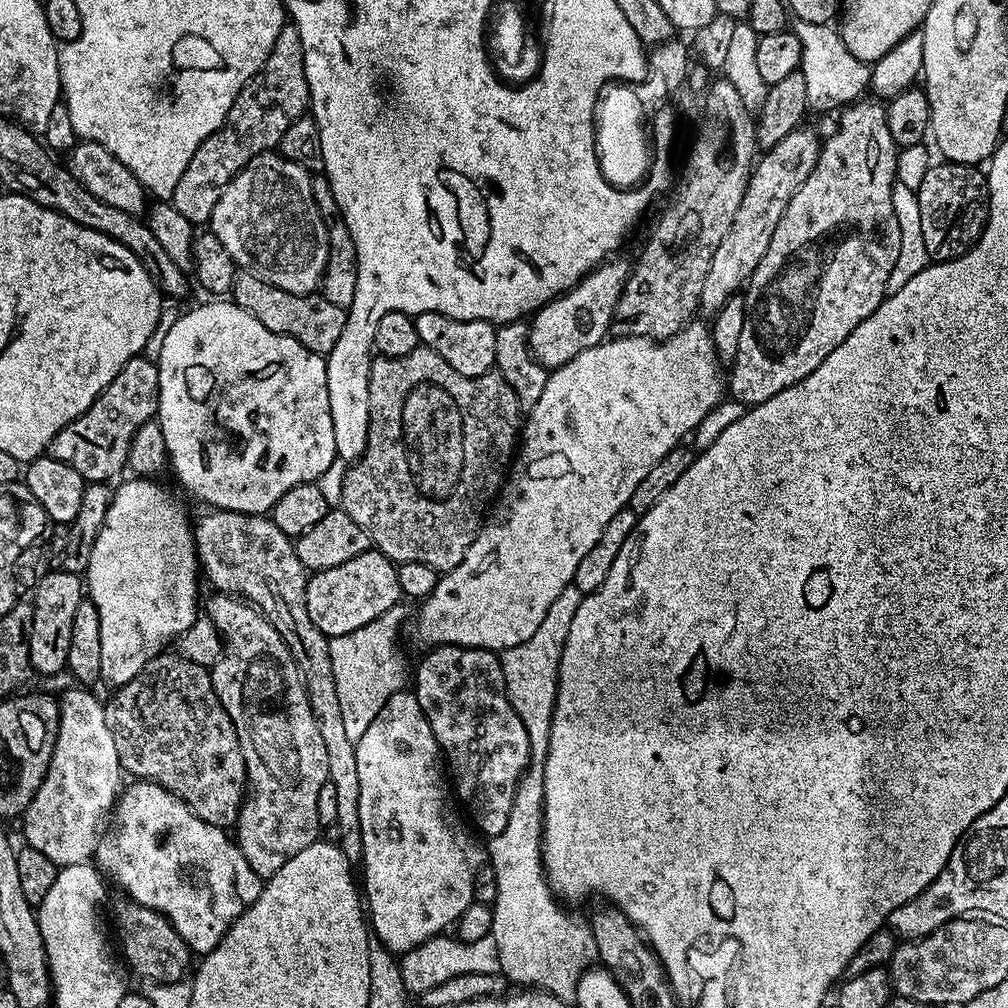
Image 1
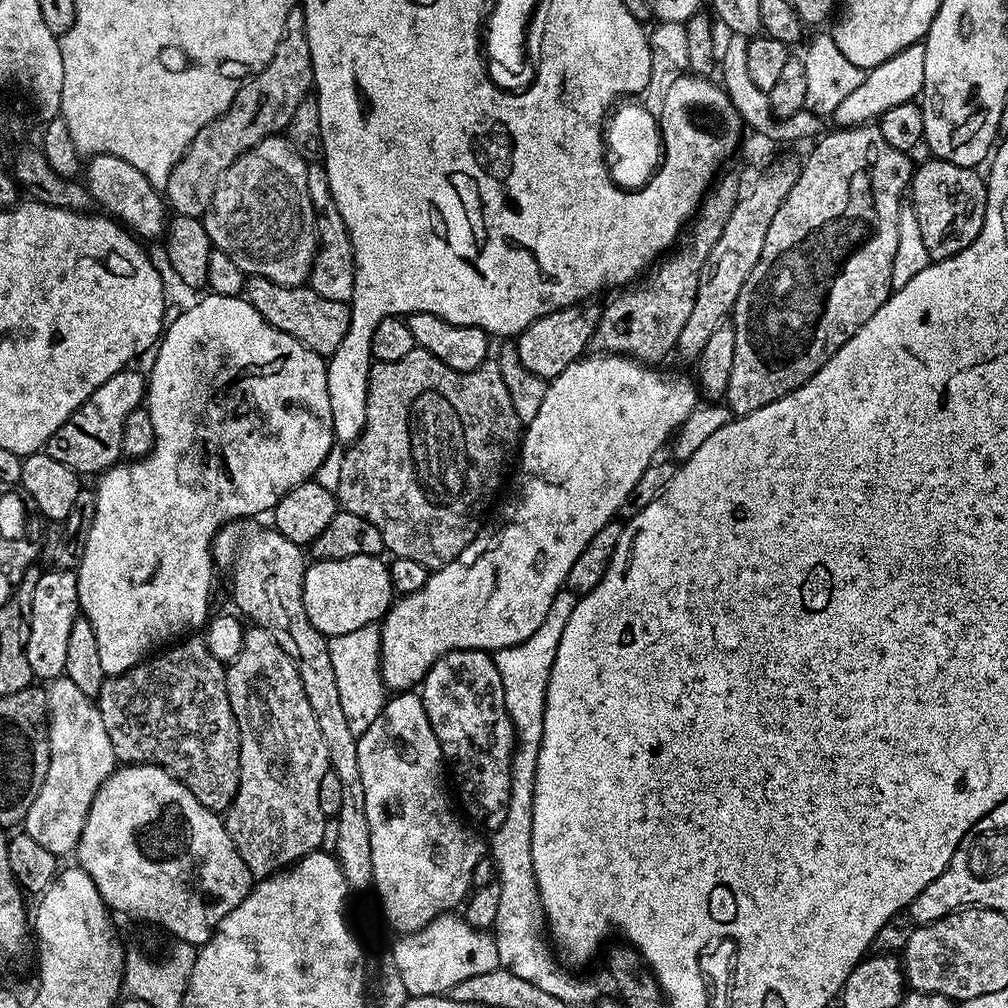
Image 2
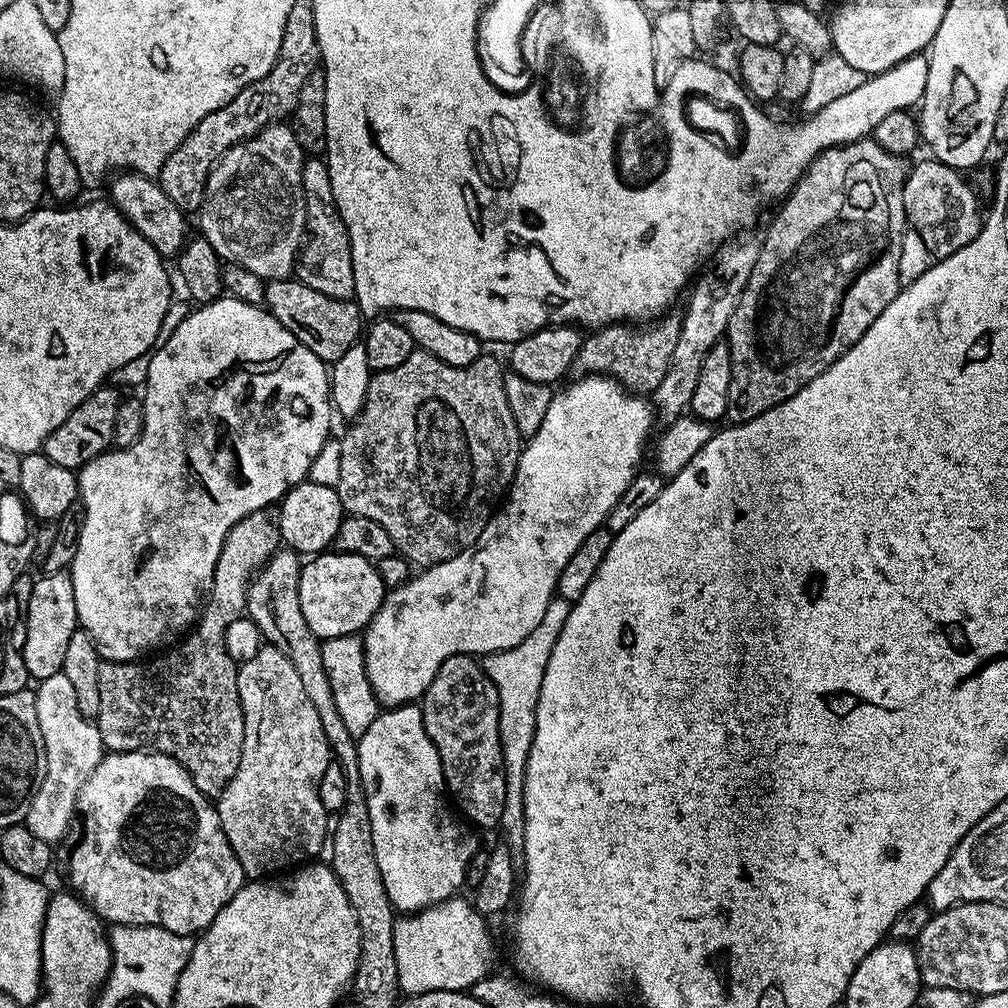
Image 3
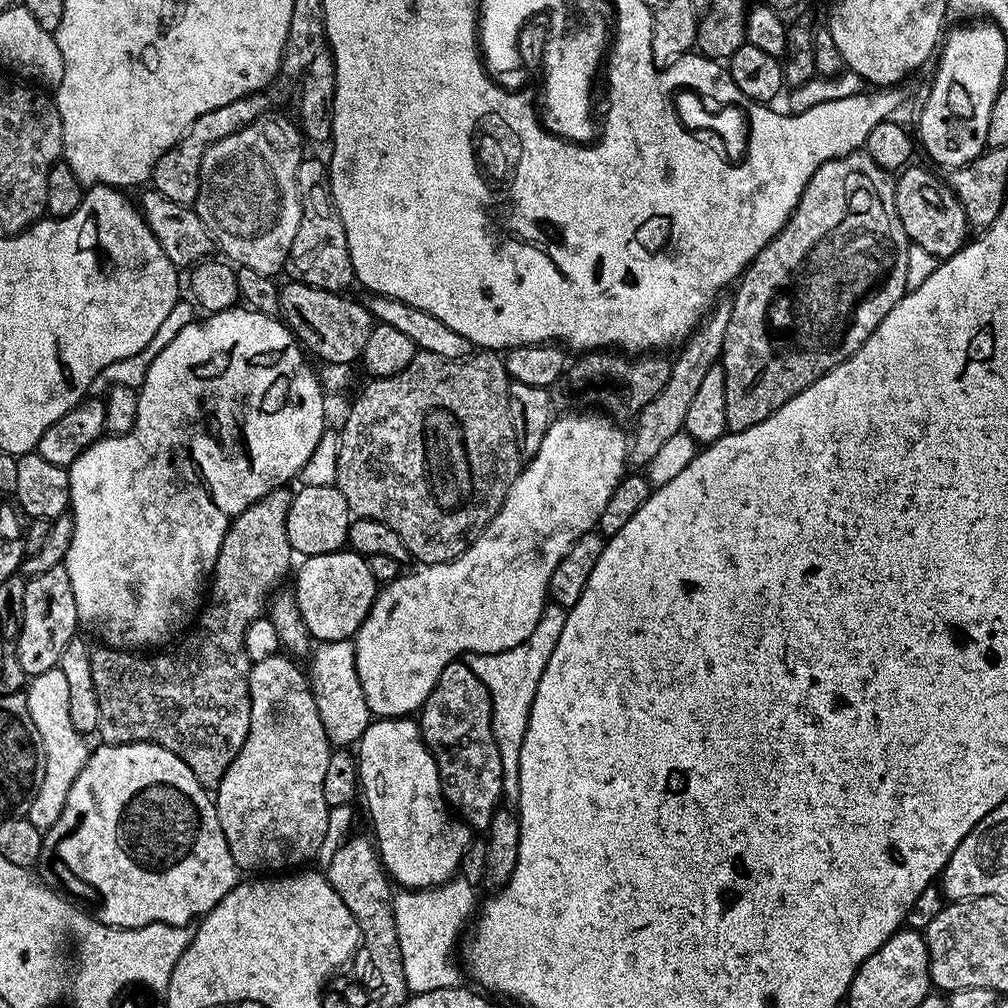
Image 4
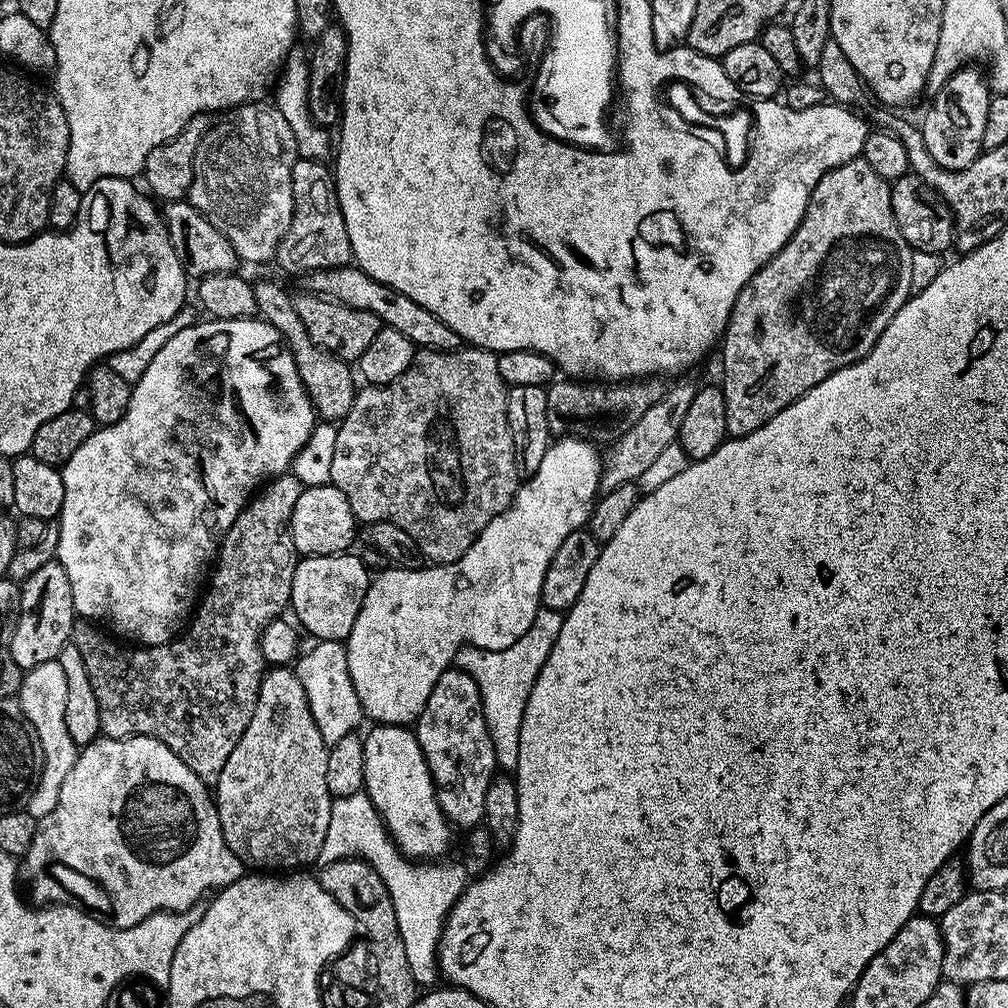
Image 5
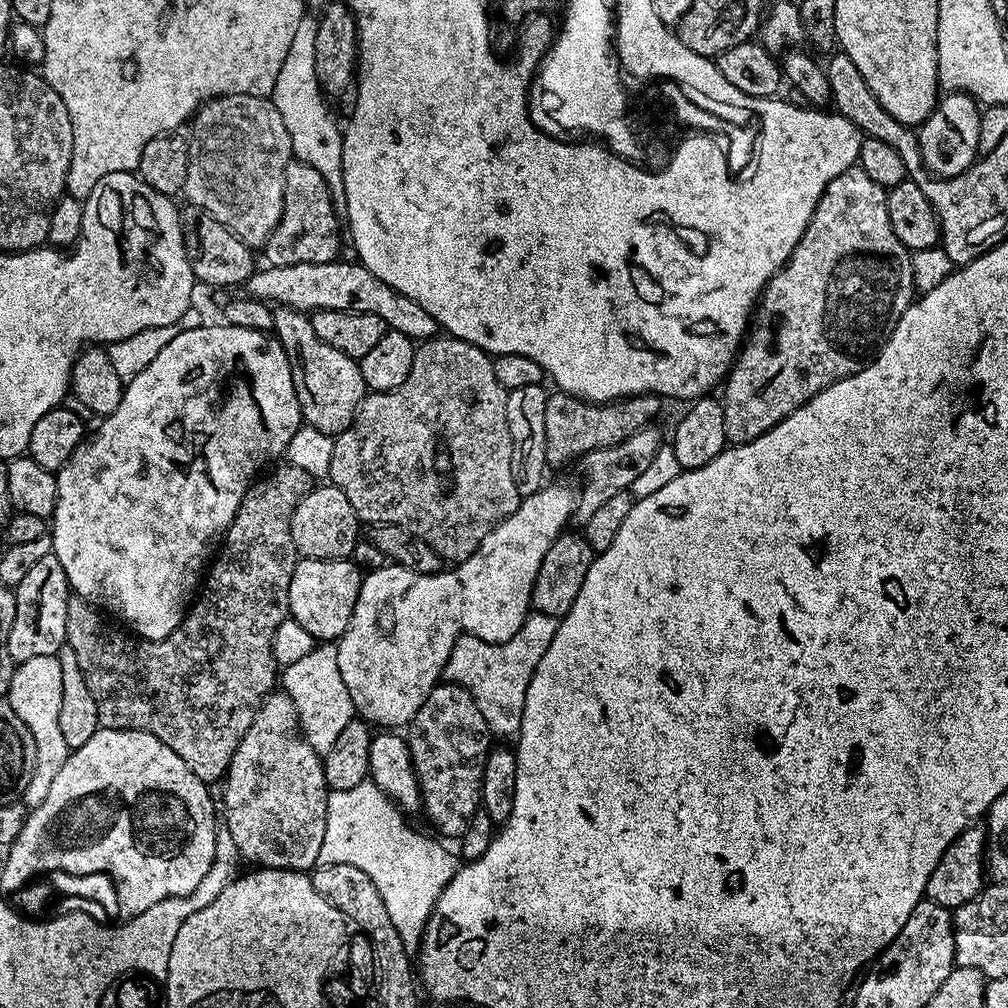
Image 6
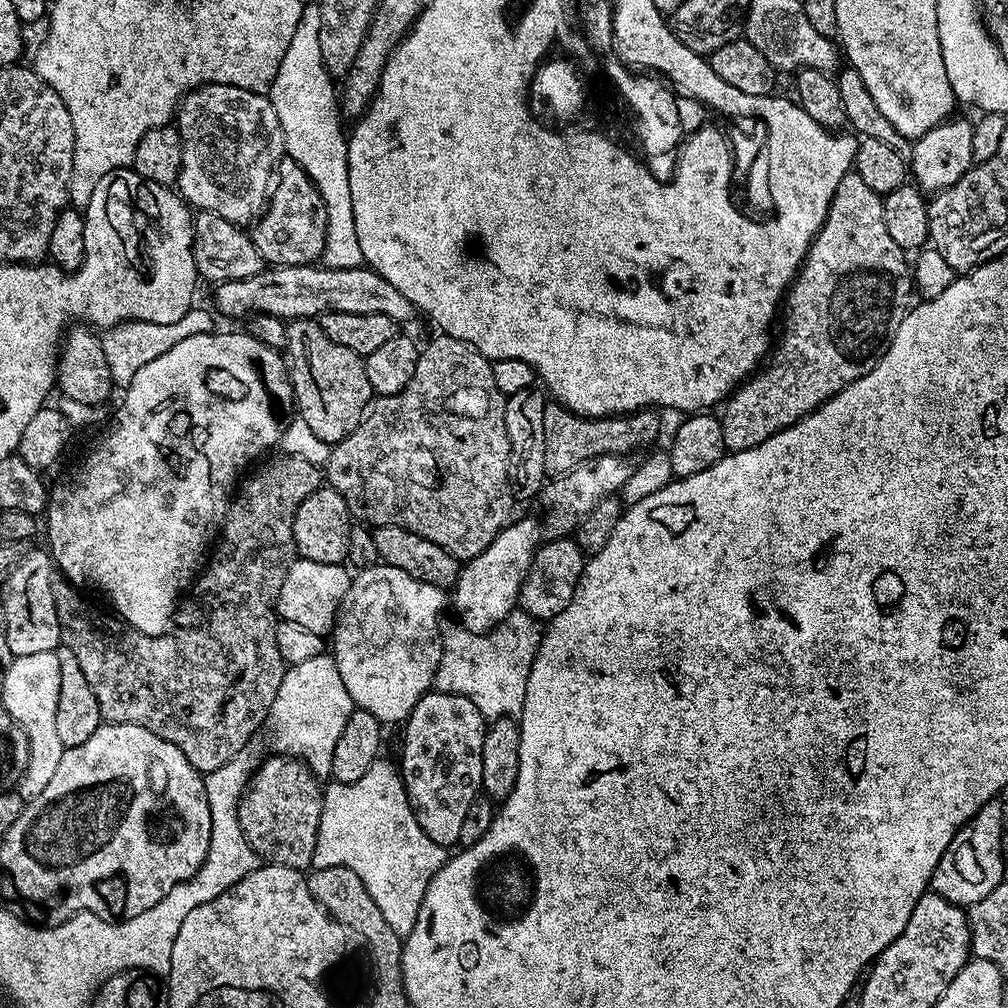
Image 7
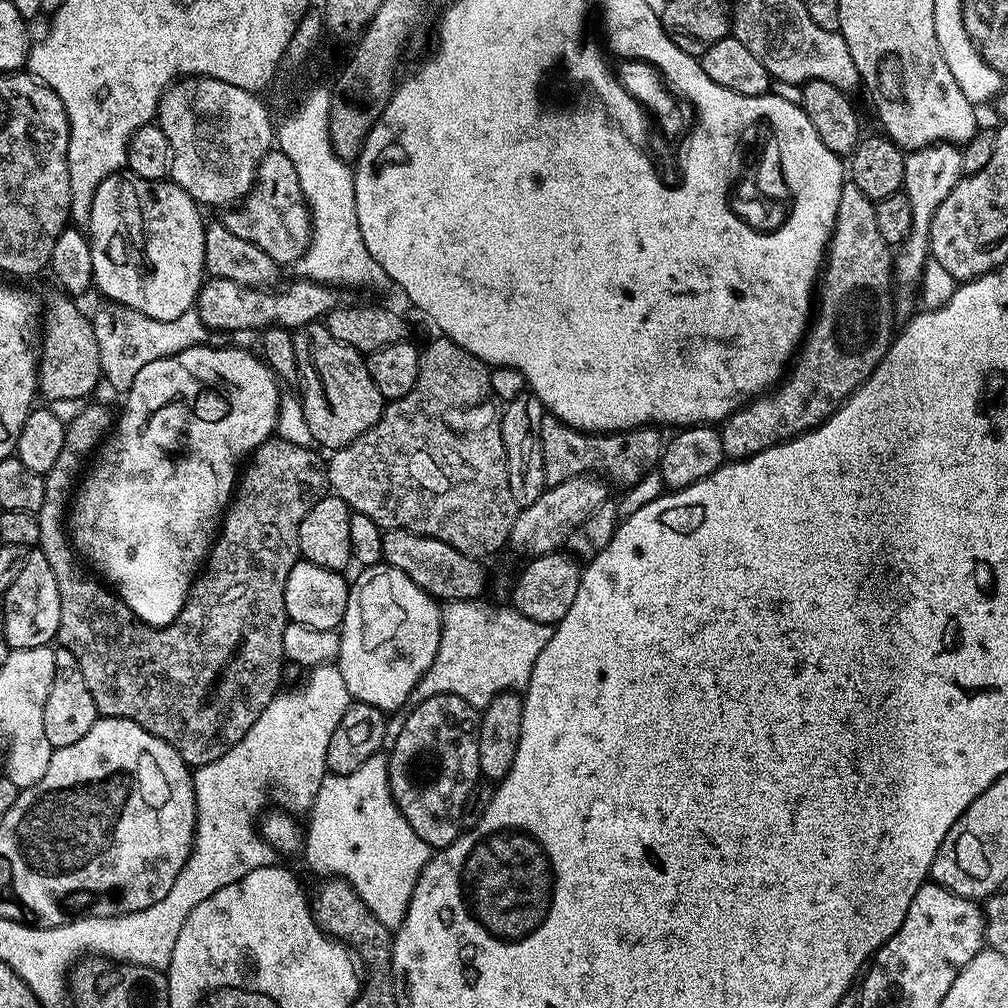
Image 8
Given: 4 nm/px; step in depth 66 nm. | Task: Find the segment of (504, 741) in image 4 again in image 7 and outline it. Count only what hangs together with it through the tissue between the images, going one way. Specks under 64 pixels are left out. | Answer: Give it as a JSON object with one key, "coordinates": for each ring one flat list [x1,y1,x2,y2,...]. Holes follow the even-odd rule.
{"coordinates":[[517,610,504,621,503,624,487,632,473,630,468,626,456,628,447,633,444,641,442,662,438,662,438,670,434,674,434,688,437,692,449,692,455,696,465,696,478,706,485,721,502,720,505,718,519,717,526,702,526,686,530,678,530,670,534,666,534,658,544,640,545,625,528,615,523,610]]}

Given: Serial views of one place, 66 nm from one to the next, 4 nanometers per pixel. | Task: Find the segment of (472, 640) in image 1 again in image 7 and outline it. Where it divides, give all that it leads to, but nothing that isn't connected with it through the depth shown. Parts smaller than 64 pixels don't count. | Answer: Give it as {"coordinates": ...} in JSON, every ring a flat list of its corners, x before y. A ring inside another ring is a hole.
{"coordinates":[[520,520,508,525,490,542,482,554,463,565,460,579,454,586,456,604,464,611,467,625,474,630,491,630,504,623,517,611,520,587,542,543,542,528,532,520],[383,562,359,569,358,575,353,579,346,611,334,629,334,655,338,674,342,674,342,682,346,682,346,690,350,690,353,705,361,712,374,714,381,725,399,725,407,721,414,706,418,706,424,693,434,685,434,674,438,670,438,662,442,662,446,639,445,633,440,633,444,607,448,604,444,596,447,596,445,589,418,578,410,578,406,570,398,570]]}

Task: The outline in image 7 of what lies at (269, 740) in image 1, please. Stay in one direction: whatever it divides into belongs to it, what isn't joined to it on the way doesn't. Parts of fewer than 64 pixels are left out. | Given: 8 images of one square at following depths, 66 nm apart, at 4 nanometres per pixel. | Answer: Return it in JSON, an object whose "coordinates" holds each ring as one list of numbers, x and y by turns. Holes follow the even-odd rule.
{"coordinates":[[279,754,269,757,269,760,264,760,261,764,259,761,258,767,248,779,244,797,240,800,238,822,242,826,242,834,249,846,259,854,261,861,287,868,311,869,324,801,321,781,313,776,303,760]]}

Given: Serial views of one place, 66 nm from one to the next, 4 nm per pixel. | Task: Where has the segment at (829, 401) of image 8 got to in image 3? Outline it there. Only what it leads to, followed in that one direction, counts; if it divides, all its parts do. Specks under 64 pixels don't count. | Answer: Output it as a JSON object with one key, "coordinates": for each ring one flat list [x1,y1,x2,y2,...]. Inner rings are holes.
{"coordinates":[[874,138,855,140,853,144,840,144,837,148,828,148,820,153,807,172,800,177,795,188,789,191,786,199,777,207,781,208,777,210,776,217,773,218,772,225,768,228,768,237,763,237,758,262,742,290,742,298,734,314,728,320,726,343,730,350,732,369,730,370,727,419,732,424,750,422,766,414,766,410,794,398,798,390,814,382,818,374,822,374,831,364,838,362,838,358,842,358,842,354,846,354,846,350,850,350,850,346,854,346,862,338,862,334,870,330,874,318,878,318,878,314,882,314,882,310,886,310,886,306,894,302,894,298,902,287,898,278,898,257,902,255,902,234,906,231,902,190,908,177,909,167,909,161,905,157,895,156,882,150,882,146,878,146]]}

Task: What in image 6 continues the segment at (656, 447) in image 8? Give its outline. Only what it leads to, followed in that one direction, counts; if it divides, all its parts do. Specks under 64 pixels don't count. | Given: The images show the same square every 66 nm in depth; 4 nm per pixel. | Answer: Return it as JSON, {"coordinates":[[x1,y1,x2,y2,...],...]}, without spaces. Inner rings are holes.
{"coordinates":[[549,391,544,403,544,458,549,465,579,461,590,450,609,448,649,427,660,412,661,397,625,396,611,404,590,404,568,392]]}

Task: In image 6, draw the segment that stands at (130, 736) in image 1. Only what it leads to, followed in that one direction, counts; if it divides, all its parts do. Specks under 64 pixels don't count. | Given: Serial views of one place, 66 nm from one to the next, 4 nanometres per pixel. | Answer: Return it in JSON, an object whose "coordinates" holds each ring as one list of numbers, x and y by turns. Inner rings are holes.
{"coordinates":[[287,462,281,464,281,468,273,467,271,469,273,472,269,476,261,475,242,498,242,502,232,519,232,524,224,533,222,543,207,569,202,591,195,597,184,621,170,635,161,640,141,640,139,636,129,634,123,627,120,629,115,628,112,624,107,624,100,616,86,621,84,628,72,626,68,630,66,644,67,647,74,650,74,658,78,658,78,667,82,669,82,678,86,678,86,687,94,698,94,706,98,706,100,727,113,728,114,730,138,730,146,734,154,734,154,738,158,738,166,746,170,746,170,750,174,750,174,754,178,754,178,758,182,758,182,762,186,762,186,766,190,766,192,773,209,786,215,785,215,780,216,783,223,781,224,777,227,776,234,750,238,750,238,742,242,742,242,738,246,734,246,730,250,730,262,702,278,684,278,665,274,658,272,639,280,623,289,619,290,578,298,563,298,553,290,534,290,522,294,518,294,510,298,506,298,502,302,502,302,498,306,498,306,494,314,487,314,477,306,474,306,470,298,470,298,466]]}

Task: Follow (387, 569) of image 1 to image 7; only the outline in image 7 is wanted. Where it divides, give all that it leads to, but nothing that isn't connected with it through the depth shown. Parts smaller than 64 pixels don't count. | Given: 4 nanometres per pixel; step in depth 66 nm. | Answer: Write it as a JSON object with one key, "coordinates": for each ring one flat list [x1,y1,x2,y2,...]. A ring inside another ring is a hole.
{"coordinates":[[293,559,282,582,279,615,290,622,298,622,298,626,306,626,306,630,314,630,314,634,327,637,335,629,352,590,353,577,348,576,347,571,344,564]]}

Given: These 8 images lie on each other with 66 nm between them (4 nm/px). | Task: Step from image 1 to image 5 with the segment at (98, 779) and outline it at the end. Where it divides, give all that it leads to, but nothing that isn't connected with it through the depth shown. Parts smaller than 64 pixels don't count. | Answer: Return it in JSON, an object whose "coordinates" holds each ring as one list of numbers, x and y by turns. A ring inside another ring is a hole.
{"coordinates":[[59,659,42,662,42,666,27,669,20,681,18,699,30,726,34,726,38,734,38,742,42,746,44,769,40,771,38,786,33,790,26,809,39,822,58,804,62,782,66,780,66,774,70,774,78,755,78,745,66,730,66,674,62,670]]}

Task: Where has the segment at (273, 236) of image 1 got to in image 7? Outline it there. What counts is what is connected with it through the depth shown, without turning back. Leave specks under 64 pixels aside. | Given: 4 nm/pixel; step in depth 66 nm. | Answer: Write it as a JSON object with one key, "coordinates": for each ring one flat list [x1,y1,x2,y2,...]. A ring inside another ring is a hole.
{"coordinates":[[203,84,201,88,194,88,183,96,174,113,174,127,180,134,180,145,182,146,182,162,180,163,180,178,178,181,179,195,193,209,201,212,213,212,237,226,251,225,264,211,270,199,270,185,274,180,276,165,285,155,282,126,278,122,278,113,275,112,274,106,268,101,267,95,262,92,242,90,238,86,230,86,229,84]]}

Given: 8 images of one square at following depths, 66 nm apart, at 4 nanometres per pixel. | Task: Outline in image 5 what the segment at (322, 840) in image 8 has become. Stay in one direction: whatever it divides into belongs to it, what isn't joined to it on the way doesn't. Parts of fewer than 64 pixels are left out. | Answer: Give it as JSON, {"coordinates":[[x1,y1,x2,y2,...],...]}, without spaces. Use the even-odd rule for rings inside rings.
{"coordinates":[[365,791,333,799,330,826,326,830,326,842,322,842,319,863,333,864,353,858,365,860,379,874,382,882,386,882,386,890,390,890,390,898,394,902,394,915,398,917,398,934,402,934,402,946,406,946,406,962,410,962,410,974,414,974,417,985,435,985,438,980,436,950,440,947,444,920,470,883,463,863,409,860,396,847,380,811,374,802,370,802]]}

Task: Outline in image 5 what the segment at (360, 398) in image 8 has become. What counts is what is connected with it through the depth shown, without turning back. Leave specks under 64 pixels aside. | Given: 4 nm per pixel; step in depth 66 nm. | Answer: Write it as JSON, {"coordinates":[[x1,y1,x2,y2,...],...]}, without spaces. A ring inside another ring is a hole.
{"coordinates":[[256,280,253,283,254,302,257,313,282,334,282,338,288,341,288,349,292,352,294,362,298,366,298,374,302,378,302,386,310,398,316,415,324,422,339,422,350,410,358,391,358,384,352,381,352,372,347,363,339,360,334,354,330,354,325,348,313,344,306,334,306,326,302,326,302,320,298,318,298,312,294,310,293,293,288,293,276,280]]}

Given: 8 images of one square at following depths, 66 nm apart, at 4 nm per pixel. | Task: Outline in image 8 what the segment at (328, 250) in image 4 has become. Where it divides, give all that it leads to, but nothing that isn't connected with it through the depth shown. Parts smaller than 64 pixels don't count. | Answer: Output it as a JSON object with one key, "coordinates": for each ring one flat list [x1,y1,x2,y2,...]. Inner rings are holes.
{"coordinates":[[279,150,264,155,252,191,239,201,235,210,225,212,228,213,222,216,222,223,226,230,238,234,238,238,246,238,246,242,254,242,258,250,270,254,270,258,274,258,274,262,281,266,295,265,300,261,312,241,312,211,308,209,302,194,298,170,294,170,290,158,286,158,286,154]]}

